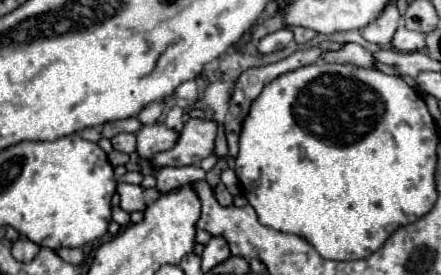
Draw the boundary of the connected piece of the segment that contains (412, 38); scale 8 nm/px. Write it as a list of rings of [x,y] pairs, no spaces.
[[[399,26],[391,44],[401,52],[419,52],[425,48],[425,36],[421,32],[413,32],[407,30],[405,26]]]

